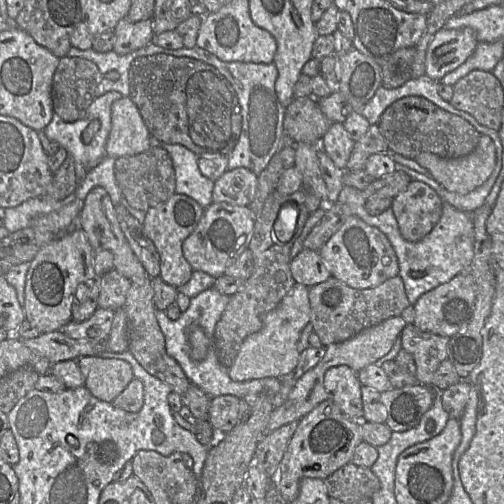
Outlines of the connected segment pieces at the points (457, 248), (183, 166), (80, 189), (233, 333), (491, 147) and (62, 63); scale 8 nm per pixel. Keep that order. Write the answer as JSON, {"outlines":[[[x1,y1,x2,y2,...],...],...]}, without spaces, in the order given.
{"outlines":[[[344,186,336,203,345,203,354,215,370,226,378,228,389,239,399,262,399,275,405,286,410,305,413,306,421,295,449,282,462,272,469,273,469,266,474,257,474,223,473,212,466,212,449,203,444,203,443,213,439,222,422,240,410,242,400,233,398,222,391,208,379,215,371,215,365,209,366,198,362,190,352,186]],[[150,137,150,147,165,149,175,170,175,193,189,196,203,208,213,203,214,181,202,175,198,167,198,156,179,144,167,144]],[[105,157,96,167,87,172,80,180,74,195,80,201,84,201,88,193,95,187,105,189,114,206,124,203,120,188,115,178,115,161,111,157]],[[304,189,291,195,279,194,274,191,266,201,262,213,254,220,254,230,247,247,253,255,253,272,241,289,230,296,223,314,215,326,212,337,218,361,227,369,232,366,246,337,261,329,264,315,273,310,295,286,290,271,290,251,298,236,292,242,287,243,274,234,274,223,280,209,285,204,294,202,306,208,307,218,305,222,313,212,325,207,323,200]],[[483,134,477,148,467,156,443,158,433,153,423,152,415,159,421,166,428,169,432,178,447,191,465,195,479,188,492,175,496,167,497,153,494,141,490,136]],[[78,57,60,59,53,74,53,110,65,122,82,119,93,100,101,74,95,63]]]}

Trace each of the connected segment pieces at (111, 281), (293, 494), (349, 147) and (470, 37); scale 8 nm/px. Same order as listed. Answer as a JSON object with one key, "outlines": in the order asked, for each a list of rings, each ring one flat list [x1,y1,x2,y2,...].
{"outlines":[[[115,269,98,277,100,292,98,307,116,311,122,308,126,301,131,281,119,274]],[[326,400,298,421,297,428,290,439,287,449,279,463,276,473,271,477,277,490,286,503,293,502,299,494,300,482,304,478,326,479,335,471,350,463,356,447,362,442,361,422,344,415,332,400]],[[334,122,322,137,321,149,331,158,334,164,342,169,347,169,347,163,353,151,355,141,350,137,344,123]],[[443,27,436,32,426,54,426,75,440,81,446,74,462,65,475,51,478,40,475,31,470,27,448,29]]]}

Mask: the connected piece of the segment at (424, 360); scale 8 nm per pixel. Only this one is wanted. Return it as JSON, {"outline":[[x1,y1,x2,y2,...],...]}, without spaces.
{"outline":[[407,324,400,337,402,350,413,356,418,383,431,387,439,365,448,359,449,337,421,331,412,324]]}

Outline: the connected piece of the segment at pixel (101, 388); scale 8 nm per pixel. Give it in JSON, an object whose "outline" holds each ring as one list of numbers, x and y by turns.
{"outline":[[85,356,77,359,79,369,84,377,84,387,90,393,104,402,112,402,134,379,131,365,122,359,102,358,100,356]]}

